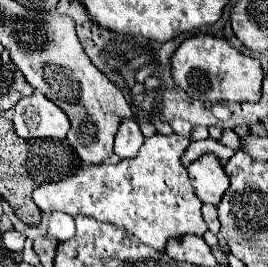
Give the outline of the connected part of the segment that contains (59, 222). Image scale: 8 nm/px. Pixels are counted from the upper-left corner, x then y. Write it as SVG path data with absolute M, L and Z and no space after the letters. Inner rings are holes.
M55 211L51 213L51 219L49 219L49 235L57 237L59 241L67 241L71 239L75 233L75 221L71 215L65 215L61 211Z

